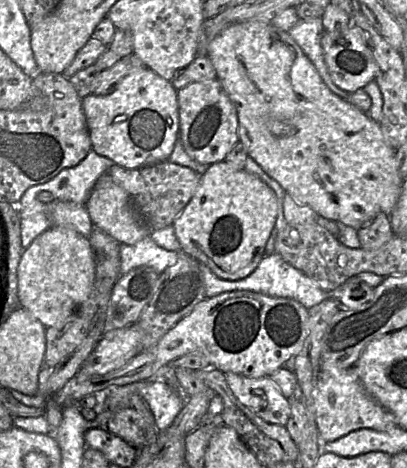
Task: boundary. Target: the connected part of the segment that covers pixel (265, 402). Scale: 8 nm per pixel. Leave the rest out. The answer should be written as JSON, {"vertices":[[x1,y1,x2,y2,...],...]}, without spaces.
{"vertices":[[225,373,236,398,266,422,285,426,290,418,289,399,284,397,270,377,250,378]]}

